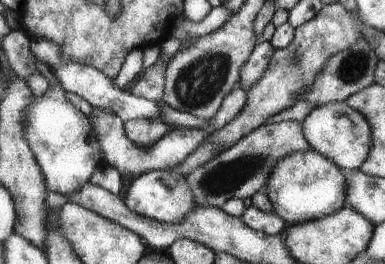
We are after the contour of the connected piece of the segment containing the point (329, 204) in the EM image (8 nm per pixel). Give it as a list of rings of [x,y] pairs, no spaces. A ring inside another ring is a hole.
[[[316,150],[292,152],[280,158],[264,190],[274,205],[276,214],[288,225],[298,224],[332,214],[345,205],[347,184],[345,172],[330,158],[322,156]]]

